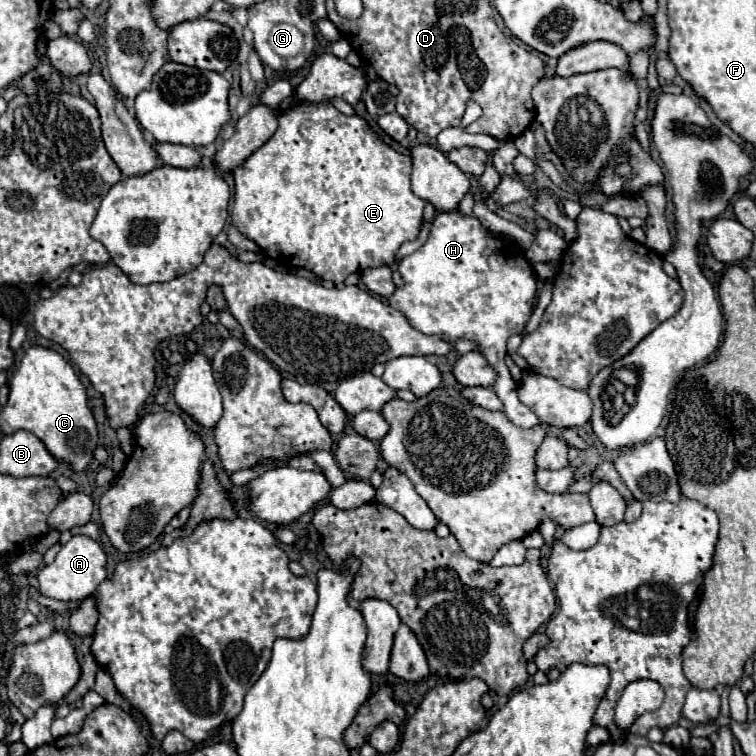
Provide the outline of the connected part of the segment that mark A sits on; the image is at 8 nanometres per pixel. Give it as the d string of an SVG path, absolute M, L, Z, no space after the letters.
M75 535L69 543L63 545L63 549L57 553L51 565L43 565L43 569L39 569L37 573L39 593L57 601L81 601L89 597L99 587L99 583L105 581L107 577L105 565L107 565L107 555L99 547L99 543L95 543L91 537Z

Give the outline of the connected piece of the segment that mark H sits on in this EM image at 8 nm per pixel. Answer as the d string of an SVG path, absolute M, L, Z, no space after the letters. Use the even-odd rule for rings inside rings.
M459 211L437 213L437 217L431 223L429 239L425 241L425 245L399 263L405 285L401 289L395 289L395 293L389 297L389 305L393 305L393 309L401 311L403 315L407 315L409 323L425 335L439 335L441 339L447 341L471 339L473 343L477 343L477 351L487 359L487 363L491 363L491 367L495 367L495 373L499 375L499 379L491 389L495 391L495 395L499 395L503 403L503 413L517 427L529 429L535 427L539 419L529 407L525 407L517 399L517 383L513 381L505 365L505 355L507 355L505 343L509 335L521 333L527 319L531 317L533 301L537 293L537 281L533 275L533 267L525 259L525 255L501 255L501 251L497 251L499 247L501 241L491 231L487 231L479 223L479 219L463 217Z

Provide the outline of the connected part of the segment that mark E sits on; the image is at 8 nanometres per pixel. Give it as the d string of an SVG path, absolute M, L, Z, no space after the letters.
M297 99L293 103L293 107L277 111L277 121L279 121L279 127L271 135L271 139L265 145L261 145L241 167L237 167L233 171L233 175L235 175L235 197L233 197L233 209L231 209L231 223L245 237L253 239L261 247L261 251L267 257L275 259L281 267L285 267L285 269L305 267L305 269L313 271L315 275L319 275L323 279L329 279L333 283L343 283L347 275L361 273L363 269L369 269L369 267L391 265L393 259L395 259L397 249L405 241L413 241L419 235L419 229L421 229L421 223L423 223L425 201L415 197L413 191L411 191L411 157L393 151L387 143L383 143L377 135L373 135L373 129L367 125L365 119L361 119L357 115L347 117L327 101L311 103L311 101Z

